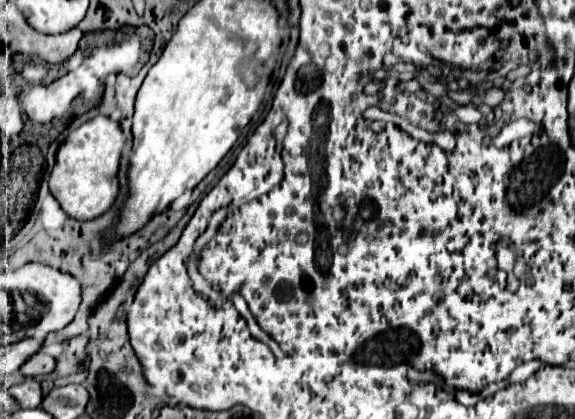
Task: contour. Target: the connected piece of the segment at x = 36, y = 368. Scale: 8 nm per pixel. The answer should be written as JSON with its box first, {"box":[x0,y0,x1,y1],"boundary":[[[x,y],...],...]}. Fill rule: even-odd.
{"box":[22,352,56,376],"boundary":[[[38,352],[38,356],[32,356],[32,358],[22,366],[22,372],[24,372],[26,376],[44,376],[44,374],[50,374],[54,368],[56,368],[56,358],[50,356],[50,354]]]}

